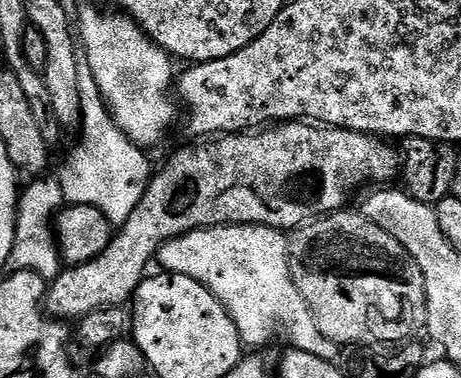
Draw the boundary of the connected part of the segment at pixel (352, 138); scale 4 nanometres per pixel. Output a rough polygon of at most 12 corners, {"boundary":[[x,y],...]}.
{"boundary":[[279,122],[183,148],[93,262],[60,322],[126,305],[198,228],[280,230],[401,172],[394,143]]}

